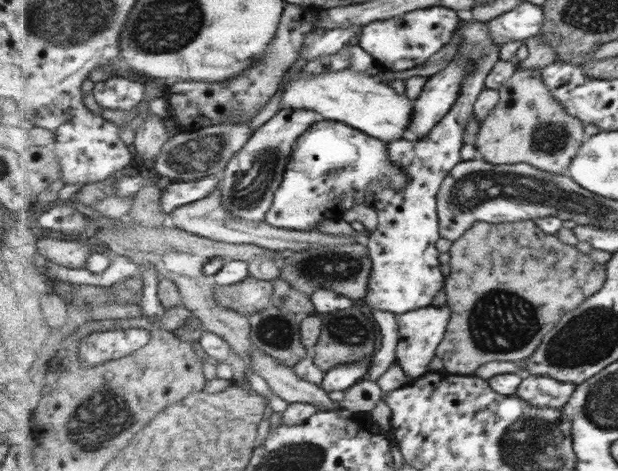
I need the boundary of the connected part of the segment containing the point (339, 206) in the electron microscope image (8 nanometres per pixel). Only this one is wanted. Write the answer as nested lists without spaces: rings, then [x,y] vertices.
[[[322,120],[316,122],[308,131],[305,131],[296,141],[292,158],[288,163],[284,180],[274,195],[270,211],[265,222],[276,228],[297,231],[313,231],[320,221],[331,218],[339,218],[348,209],[367,203],[371,198],[368,191],[374,182],[390,184],[398,192],[408,186],[408,173],[402,167],[396,167],[390,161],[389,148],[386,142],[368,135],[358,128],[350,127],[350,124],[334,120]]]

